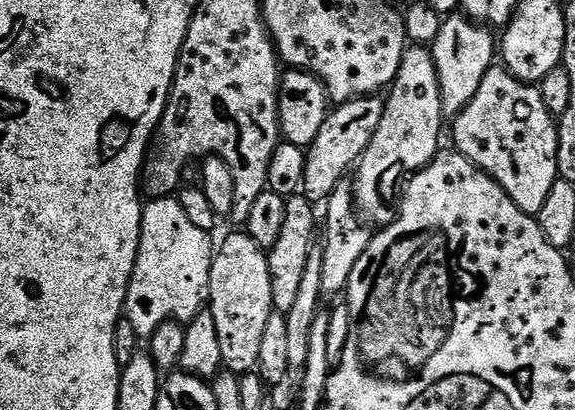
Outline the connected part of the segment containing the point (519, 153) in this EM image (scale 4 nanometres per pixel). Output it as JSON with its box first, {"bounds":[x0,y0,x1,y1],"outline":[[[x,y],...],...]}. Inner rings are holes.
{"bounds":[452,66,559,216],"outline":[[[494,66],[483,74],[483,82],[479,82],[479,90],[475,90],[475,98],[461,109],[458,116],[452,117],[452,147],[462,152],[475,166],[479,166],[507,194],[511,194],[511,202],[519,206],[528,216],[537,216],[543,210],[543,202],[547,202],[547,194],[551,194],[551,186],[559,178],[557,175],[557,130],[558,121],[549,113],[541,97],[540,87],[525,84],[516,80],[504,66]]]}

